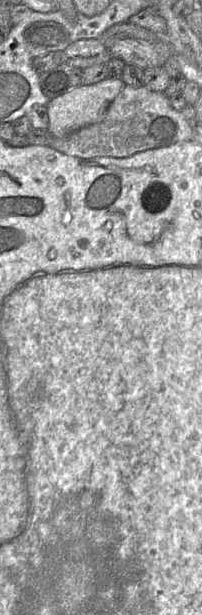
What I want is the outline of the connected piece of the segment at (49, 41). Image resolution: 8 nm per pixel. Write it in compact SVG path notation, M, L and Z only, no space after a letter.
M40 21L25 30L27 48L32 58L52 51L64 51L70 44L67 30L56 22Z

